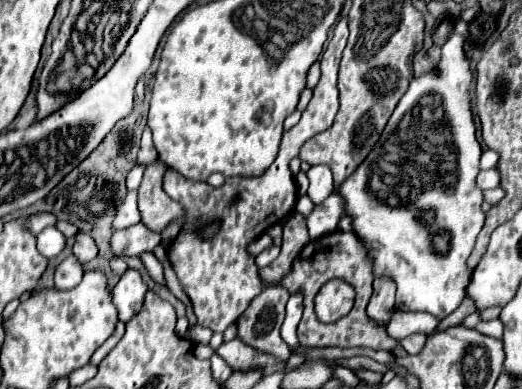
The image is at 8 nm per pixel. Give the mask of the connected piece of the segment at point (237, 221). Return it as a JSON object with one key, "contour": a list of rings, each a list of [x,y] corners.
{"contour":[[[339,19],[333,27],[333,37],[329,39],[329,43],[325,47],[325,53],[321,55],[321,79],[313,89],[313,97],[311,97],[307,109],[303,111],[301,121],[295,127],[291,127],[289,131],[283,131],[277,157],[271,163],[271,167],[267,169],[267,173],[263,173],[259,177],[227,177],[221,187],[211,187],[209,183],[201,183],[201,181],[187,181],[185,177],[179,177],[179,173],[175,173],[173,169],[169,169],[165,173],[163,189],[171,199],[179,201],[183,205],[183,209],[187,209],[187,217],[203,217],[203,221],[219,221],[219,233],[215,233],[215,237],[211,237],[211,241],[203,241],[203,237],[199,237],[199,233],[193,233],[191,229],[181,229],[181,233],[171,241],[171,245],[167,249],[167,255],[165,255],[165,263],[169,263],[173,267],[185,295],[191,301],[193,313],[197,313],[197,321],[201,321],[201,327],[211,327],[213,331],[225,331],[231,323],[235,323],[239,319],[239,315],[247,309],[251,299],[261,293],[263,283],[257,277],[255,257],[249,255],[247,247],[249,247],[249,243],[253,243],[257,239],[257,235],[267,231],[269,225],[281,223],[295,209],[295,203],[297,203],[299,195],[297,195],[295,177],[289,169],[289,161],[299,155],[299,151],[301,151],[301,147],[307,139],[325,131],[335,119],[335,113],[339,109],[337,71],[339,71],[341,53],[343,53],[345,43],[347,43],[347,35],[349,35],[347,19]]]}

